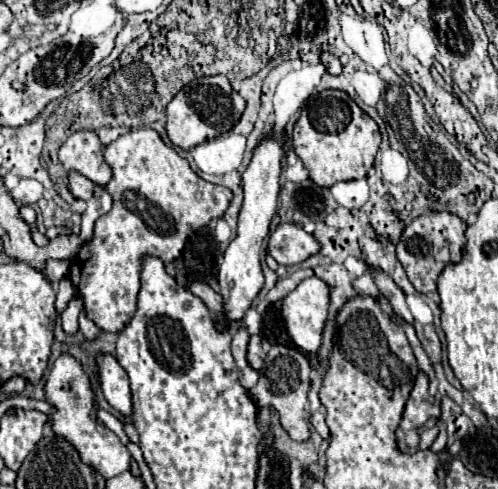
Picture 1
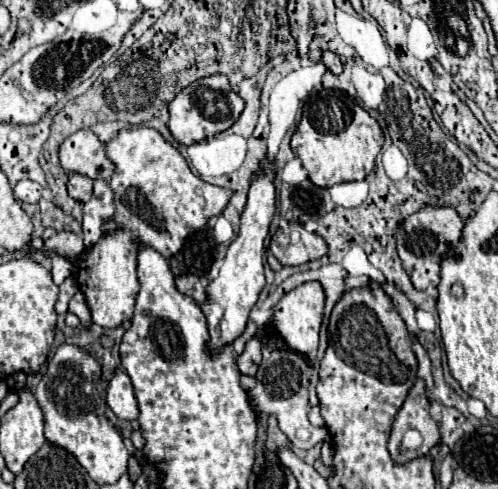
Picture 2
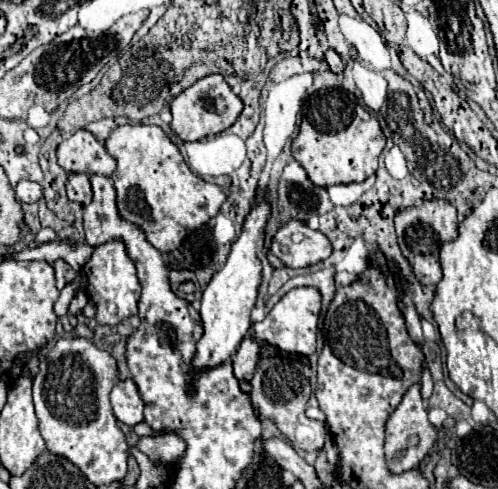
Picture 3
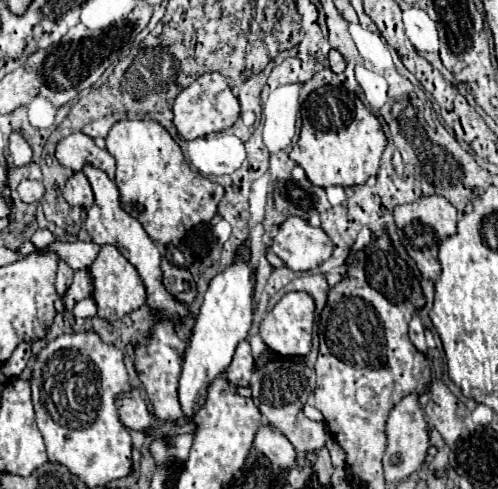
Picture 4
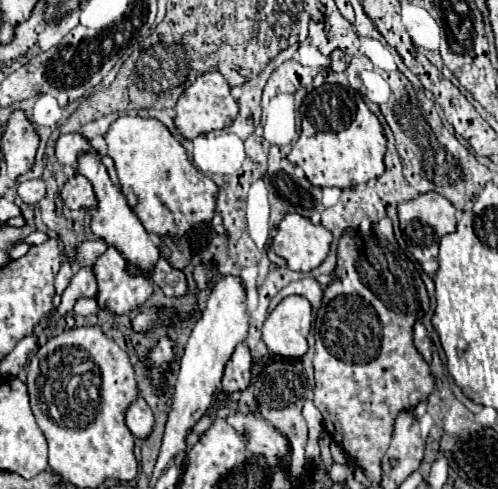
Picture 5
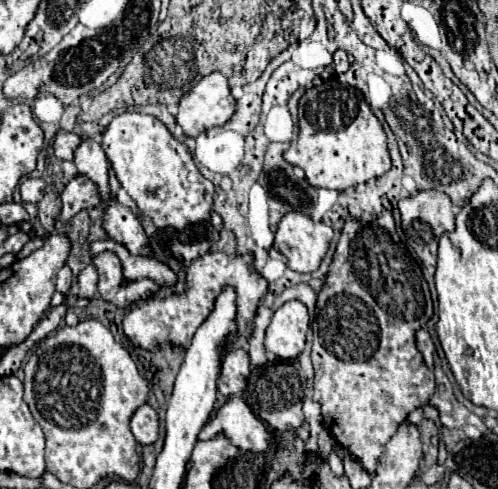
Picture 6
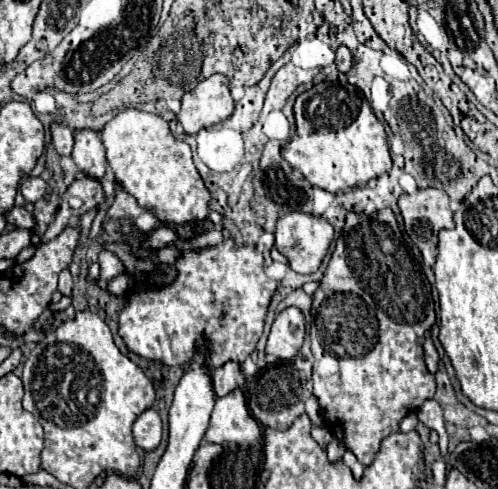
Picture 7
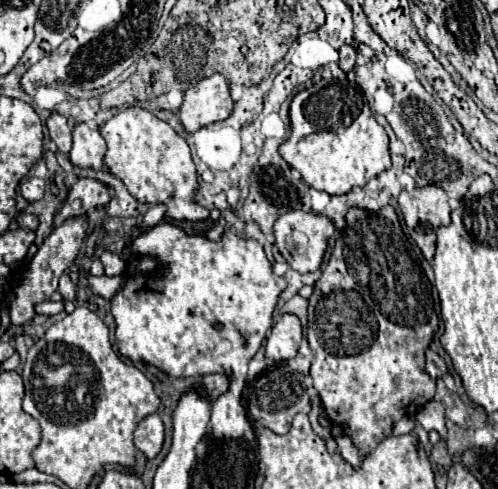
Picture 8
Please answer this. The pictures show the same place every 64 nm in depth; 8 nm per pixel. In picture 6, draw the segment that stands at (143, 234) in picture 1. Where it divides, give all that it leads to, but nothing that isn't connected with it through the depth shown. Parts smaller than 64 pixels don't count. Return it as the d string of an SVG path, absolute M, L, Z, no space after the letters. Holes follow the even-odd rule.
M124 112L124 114L116 116L104 132L102 148L122 184L122 188L136 202L138 210L152 220L152 224L156 228L170 226L180 232L194 222L210 220L212 202L214 202L214 184L200 174L200 170L196 168L196 164L192 160L188 146L180 144L158 118L148 116L148 114L138 114L138 112ZM102 252L92 262L98 270L100 296L118 308L126 308L158 292L158 284L148 278L126 282L126 278L122 276L120 258L112 252Z

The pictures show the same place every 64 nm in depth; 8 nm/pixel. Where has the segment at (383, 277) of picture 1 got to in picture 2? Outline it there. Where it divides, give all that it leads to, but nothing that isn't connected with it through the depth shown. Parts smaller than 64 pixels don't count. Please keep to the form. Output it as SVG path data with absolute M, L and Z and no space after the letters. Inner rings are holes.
M382 284L382 288L384 288L384 292L390 296L390 300L392 300L392 304L394 304L394 308L398 310L398 314L402 316L402 320L406 322L406 326L408 326L408 330L412 332L412 334L418 334L420 332L420 328L418 328L418 324L416 324L416 318L414 318L414 304L404 296L404 292L400 290L396 290L394 286L390 286L390 284Z

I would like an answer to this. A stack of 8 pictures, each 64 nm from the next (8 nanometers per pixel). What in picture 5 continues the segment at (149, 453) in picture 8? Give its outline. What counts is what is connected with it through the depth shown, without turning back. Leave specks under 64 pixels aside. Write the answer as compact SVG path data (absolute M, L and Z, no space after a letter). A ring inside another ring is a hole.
M138 396L128 408L126 408L126 426L130 428L130 432L138 438L148 438L148 434L152 432L154 426L154 416L150 406L144 402L142 396Z

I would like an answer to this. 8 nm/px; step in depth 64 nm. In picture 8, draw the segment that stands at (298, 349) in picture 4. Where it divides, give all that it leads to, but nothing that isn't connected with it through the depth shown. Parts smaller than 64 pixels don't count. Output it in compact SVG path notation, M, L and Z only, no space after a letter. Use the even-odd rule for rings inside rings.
M282 314L278 322L274 322L272 332L266 340L266 356L280 362L296 356L298 346L302 342L302 324L294 314Z

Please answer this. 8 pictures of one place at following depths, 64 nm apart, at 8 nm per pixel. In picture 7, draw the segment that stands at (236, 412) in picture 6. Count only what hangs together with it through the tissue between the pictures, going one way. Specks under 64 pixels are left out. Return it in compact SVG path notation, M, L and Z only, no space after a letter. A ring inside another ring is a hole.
M234 390L224 398L218 398L216 412L212 412L210 426L204 434L204 440L216 444L236 446L254 446L262 442L262 428L248 412L242 390Z

